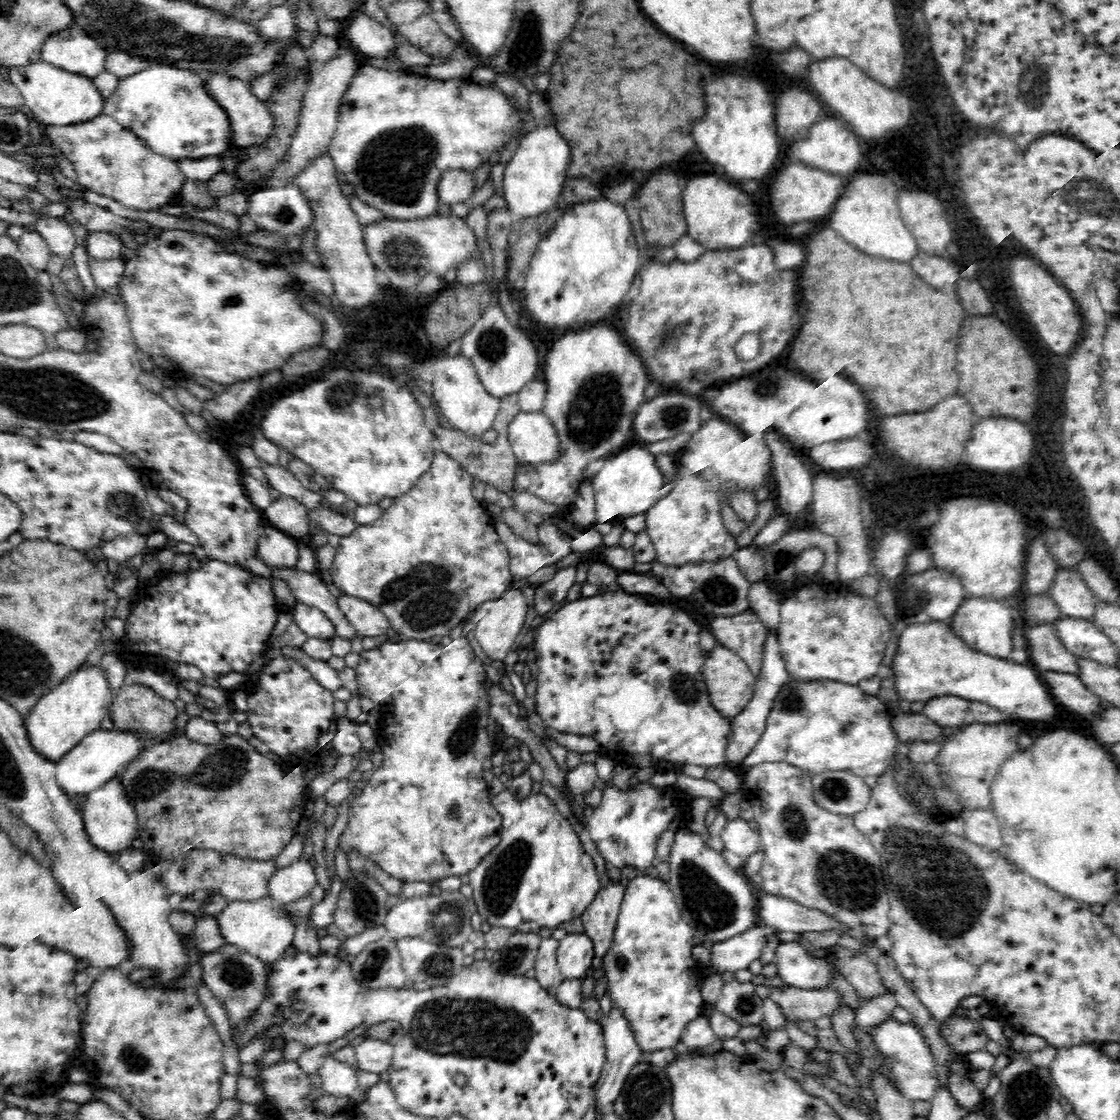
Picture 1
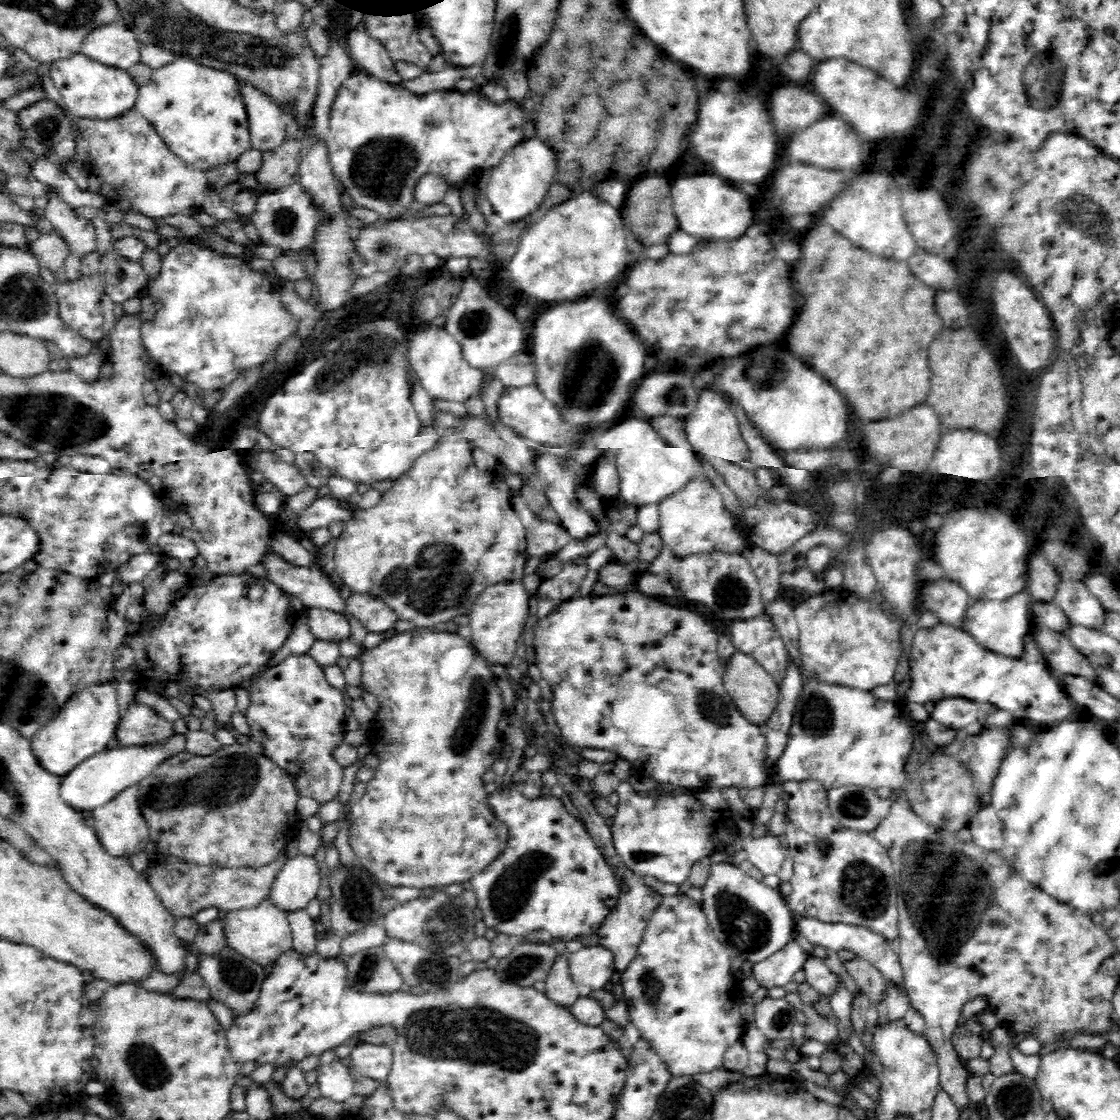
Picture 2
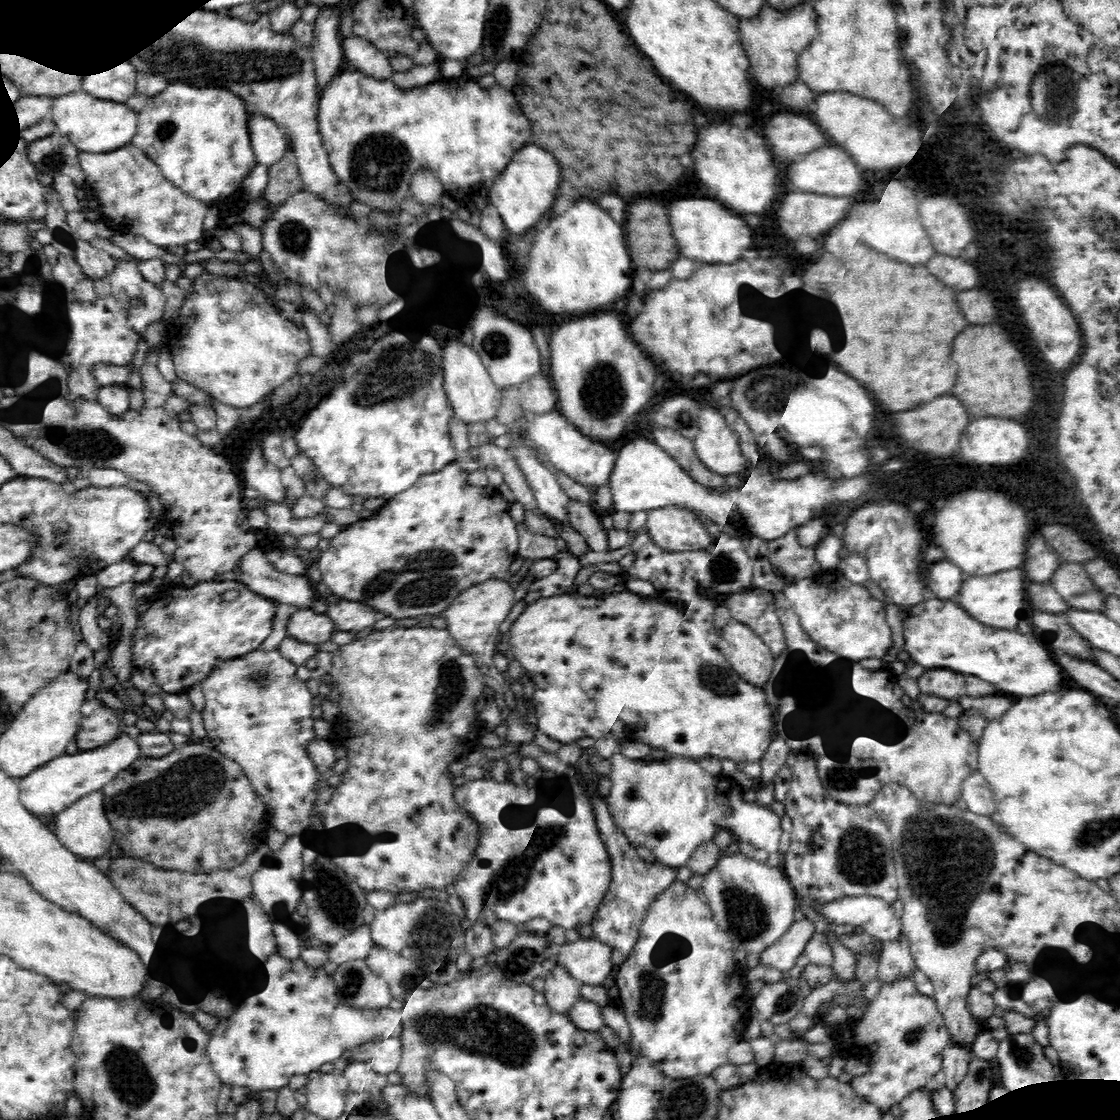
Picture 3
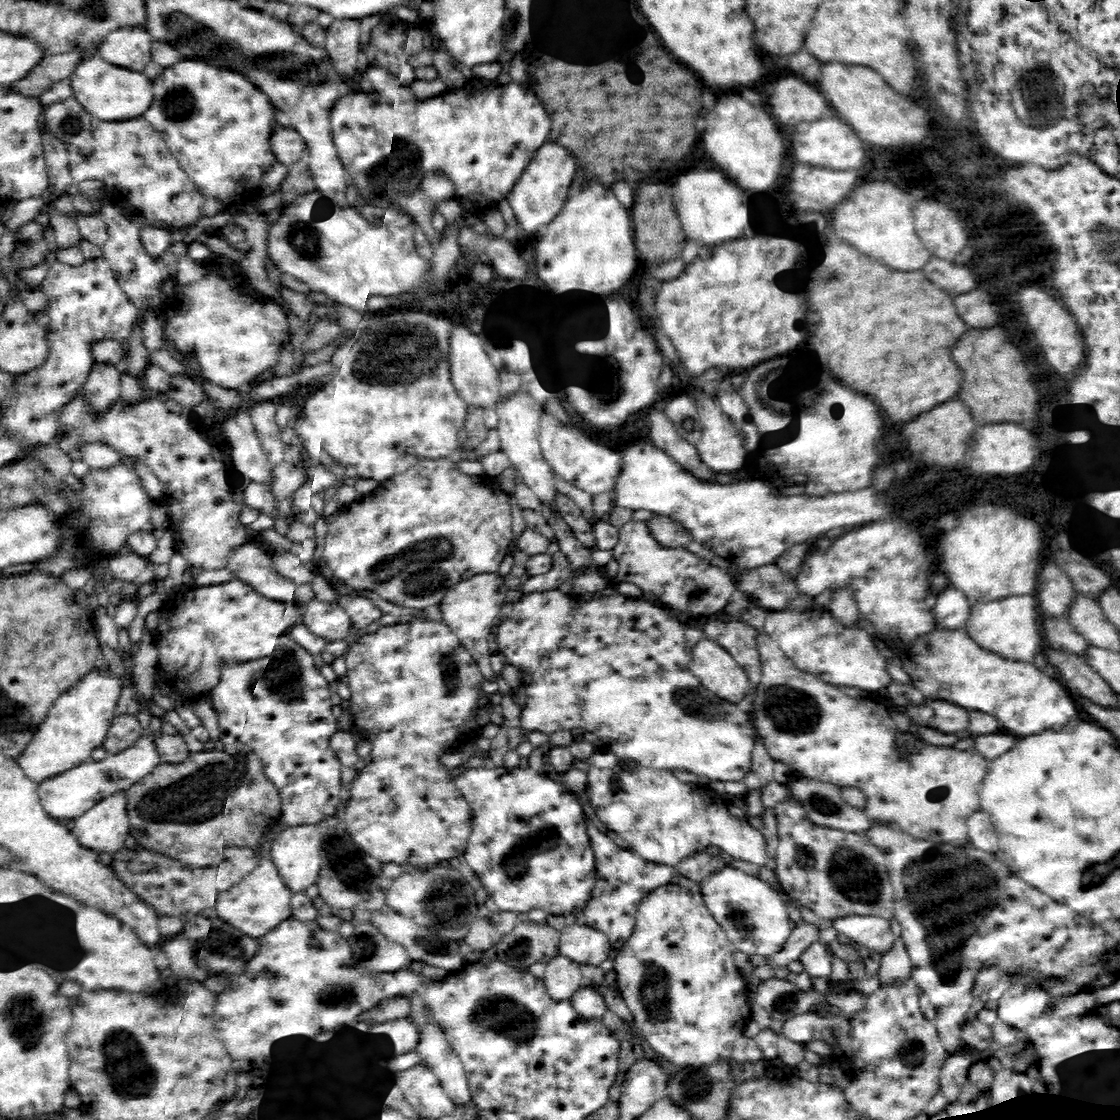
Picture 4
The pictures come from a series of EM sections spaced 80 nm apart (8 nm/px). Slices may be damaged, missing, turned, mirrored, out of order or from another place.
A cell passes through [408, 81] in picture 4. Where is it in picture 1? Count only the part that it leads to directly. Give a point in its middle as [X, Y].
[374, 41]

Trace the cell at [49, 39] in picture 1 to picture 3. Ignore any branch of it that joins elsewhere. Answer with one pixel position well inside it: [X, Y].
[115, 81]

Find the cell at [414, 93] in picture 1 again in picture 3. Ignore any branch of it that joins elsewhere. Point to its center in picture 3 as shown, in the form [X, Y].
[374, 135]

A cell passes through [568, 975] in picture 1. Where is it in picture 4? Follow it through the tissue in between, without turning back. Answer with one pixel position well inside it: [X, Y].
[584, 945]

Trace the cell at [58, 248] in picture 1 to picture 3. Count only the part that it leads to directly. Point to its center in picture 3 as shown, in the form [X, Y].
[97, 265]

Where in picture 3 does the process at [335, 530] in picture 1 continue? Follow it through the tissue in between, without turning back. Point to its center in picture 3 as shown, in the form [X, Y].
[280, 523]

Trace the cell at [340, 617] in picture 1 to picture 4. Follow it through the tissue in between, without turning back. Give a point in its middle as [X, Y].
[253, 563]

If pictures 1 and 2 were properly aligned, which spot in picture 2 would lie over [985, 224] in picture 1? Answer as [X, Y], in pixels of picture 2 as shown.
[983, 223]

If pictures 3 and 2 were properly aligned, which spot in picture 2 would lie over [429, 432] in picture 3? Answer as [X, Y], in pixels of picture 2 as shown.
[400, 408]

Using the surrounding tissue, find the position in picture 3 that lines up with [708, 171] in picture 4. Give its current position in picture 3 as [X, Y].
[707, 197]

